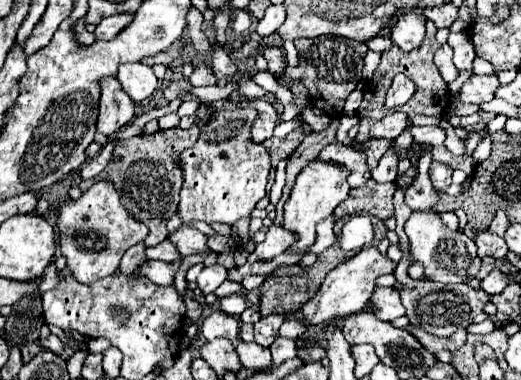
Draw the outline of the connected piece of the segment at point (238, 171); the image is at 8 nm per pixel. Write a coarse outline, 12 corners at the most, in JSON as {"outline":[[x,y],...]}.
{"outline":[[252,126],[180,156],[184,222],[232,226],[264,198],[270,154]]}

